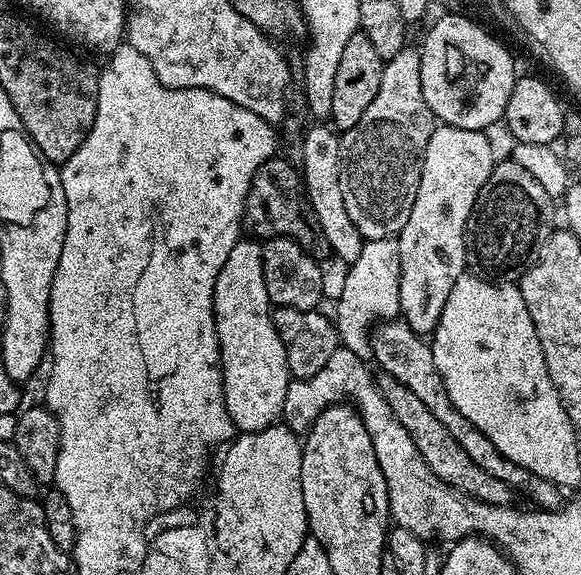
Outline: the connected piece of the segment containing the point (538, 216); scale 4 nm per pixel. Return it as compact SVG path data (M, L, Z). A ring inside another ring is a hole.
M498 161L491 176L487 176L487 184L483 184L465 225L468 273L498 284L513 284L520 280L529 270L531 255L555 229L553 202L554 195L548 194L523 164Z

